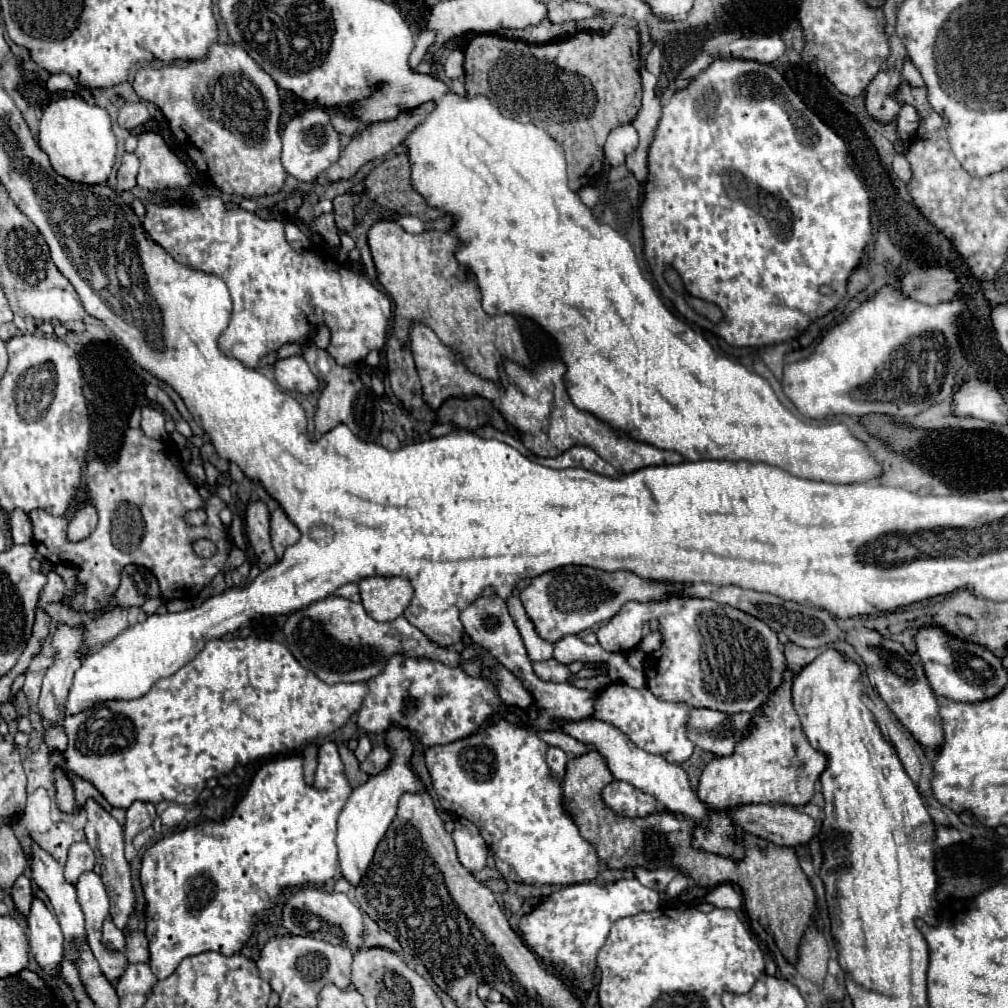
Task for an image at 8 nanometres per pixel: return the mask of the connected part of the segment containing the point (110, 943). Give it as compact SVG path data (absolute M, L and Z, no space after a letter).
M106 917L104 921L104 927L102 927L102 941L108 949L114 949L114 951L124 951L124 933L114 927L112 919Z

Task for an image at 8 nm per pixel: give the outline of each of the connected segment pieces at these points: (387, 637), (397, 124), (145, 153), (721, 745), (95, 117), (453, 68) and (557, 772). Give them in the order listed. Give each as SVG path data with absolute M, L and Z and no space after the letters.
M326 597L306 609L292 613L284 625L286 645L290 653L324 683L356 683L378 675L390 655L432 657L448 665L458 663L458 653L438 647L420 629L410 625L404 617L390 623L378 623L366 615L362 603L352 603L344 597Z
M426 103L426 105L422 105L422 107L418 107L418 109L410 111L410 113L400 113L394 121L384 121L384 123L372 123L372 125L368 125L360 135L356 135L356 137L350 141L350 145L348 145L346 149L342 149L340 159L326 171L326 173L328 173L328 179L330 179L330 181L348 179L348 177L356 175L356 171L358 171L364 163L368 163L368 161L372 161L372 159L376 159L376 157L384 157L388 151L392 151L394 147L398 147L398 145L406 139L406 135L408 135L408 133L424 119L424 115L430 113L432 109L434 109L434 105L432 105L432 103Z
M142 133L138 137L136 155L140 159L138 187L148 191L184 189L194 183L194 175L164 143L158 133Z
M692 709L688 737L694 745L718 757L734 753L734 743L746 735L746 727L754 713L726 715L712 709Z
M64 97L44 109L38 145L46 151L50 165L58 171L58 175L84 185L106 183L116 161L116 137L112 133L108 113L96 105L90 105L82 97Z
M458 49L448 55L448 59L444 63L444 71L450 79L458 79L464 75L462 73L462 61L464 61L464 57L462 57L462 51L458 51Z
M550 747L548 749L548 755L546 755L546 761L548 761L548 767L552 769L554 777L558 781L562 781L564 779L564 773L566 773L566 753L562 749Z

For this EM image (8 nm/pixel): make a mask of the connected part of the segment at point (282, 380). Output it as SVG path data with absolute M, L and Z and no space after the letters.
M288 357L276 363L276 383L282 389L288 389L292 393L314 393L320 387L320 379L310 371L304 357Z

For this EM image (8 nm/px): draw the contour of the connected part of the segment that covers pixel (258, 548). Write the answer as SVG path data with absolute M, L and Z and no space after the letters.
M254 501L244 514L245 534L249 546L258 555L260 563L274 565L276 555L270 543L270 511L264 501Z

